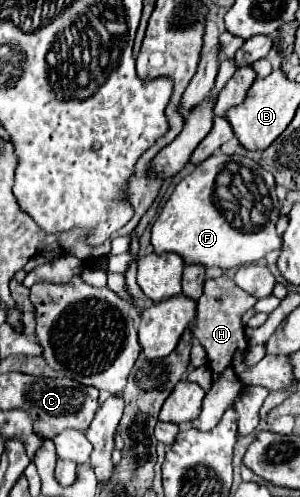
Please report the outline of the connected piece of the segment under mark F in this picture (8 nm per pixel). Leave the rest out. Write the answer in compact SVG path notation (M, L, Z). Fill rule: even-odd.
M214 153L176 185L174 193L170 195L170 199L166 201L158 219L152 225L154 253L162 255L162 253L172 251L172 253L182 255L184 263L188 263L188 265L202 263L204 267L216 265L220 269L230 269L230 267L256 263L262 257L266 257L270 251L280 251L282 237L274 229L274 223L278 219L276 209L268 215L268 221L264 225L260 225L254 233L246 233L244 223L242 223L242 227L234 227L226 219L226 215L214 205L212 197L214 197L216 177L218 177L222 165L228 161L230 161L230 157L226 157L224 153Z

